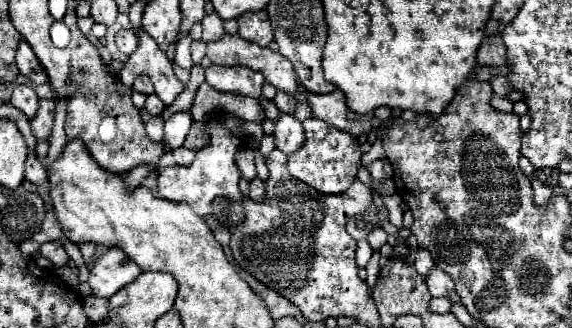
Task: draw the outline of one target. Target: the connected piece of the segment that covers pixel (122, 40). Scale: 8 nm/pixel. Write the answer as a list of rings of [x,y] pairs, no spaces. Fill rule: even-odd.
[[[119,30],[115,36],[115,44],[123,54],[129,56],[137,48],[137,36],[133,34],[133,30]]]

